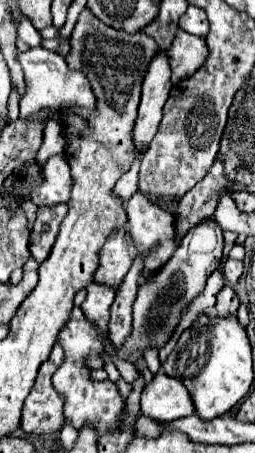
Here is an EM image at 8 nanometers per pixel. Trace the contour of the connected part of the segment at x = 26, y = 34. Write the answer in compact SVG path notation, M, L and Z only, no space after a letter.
M19 16L19 26L17 26L17 34L19 34L19 38L25 42L25 44L29 44L31 48L35 48L35 46L41 46L41 42L43 42L43 38L41 38L41 34L33 28L33 24L29 24L29 18L27 16Z

